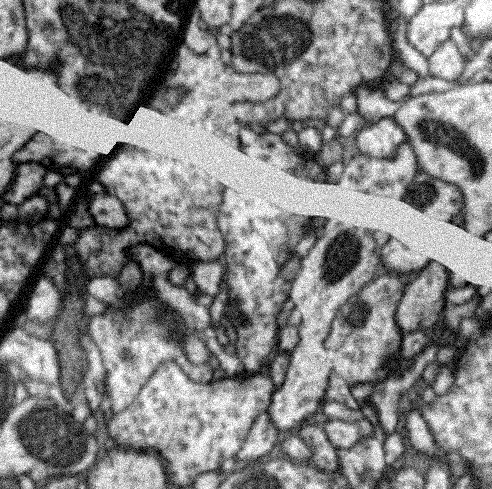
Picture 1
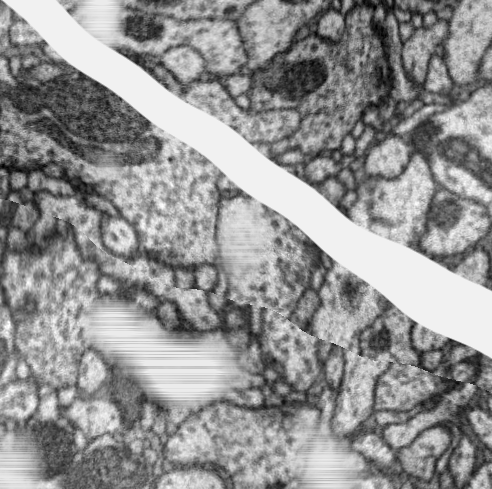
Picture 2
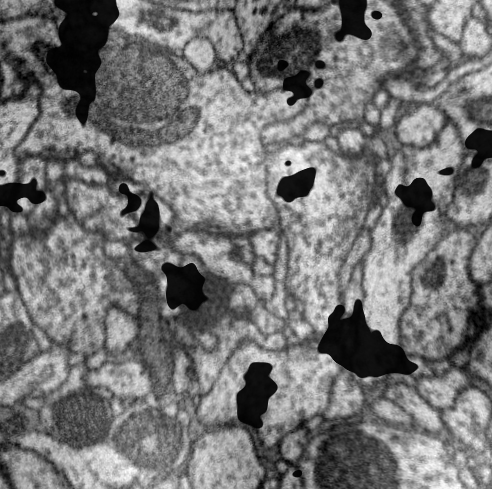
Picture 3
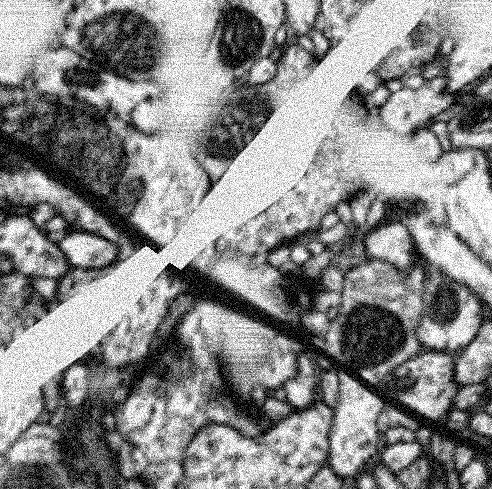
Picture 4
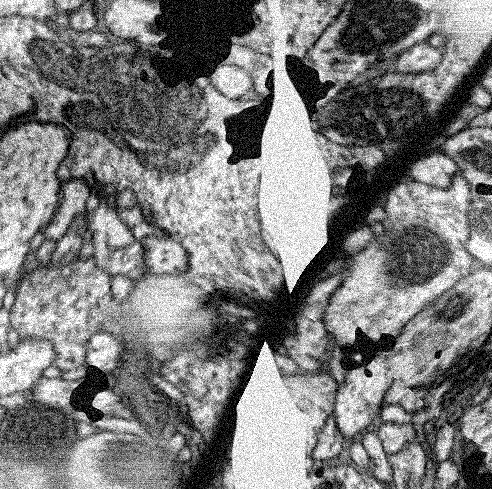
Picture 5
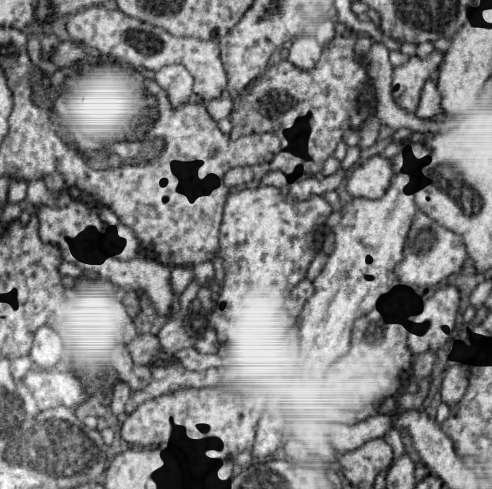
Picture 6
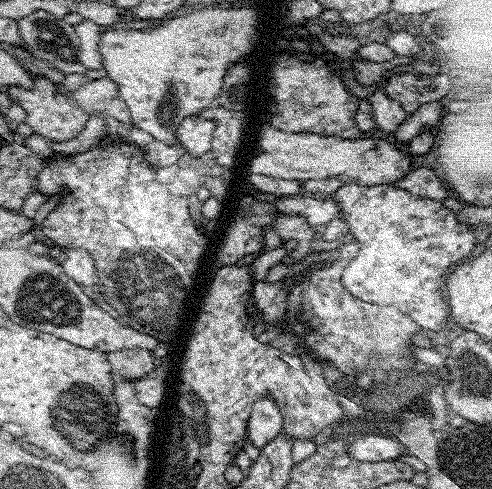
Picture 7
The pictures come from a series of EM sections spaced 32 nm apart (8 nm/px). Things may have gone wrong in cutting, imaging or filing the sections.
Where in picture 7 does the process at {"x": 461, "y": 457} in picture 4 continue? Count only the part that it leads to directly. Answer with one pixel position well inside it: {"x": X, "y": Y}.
{"x": 374, "y": 52}

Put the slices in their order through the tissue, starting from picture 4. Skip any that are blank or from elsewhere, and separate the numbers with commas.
4, 7, 5, 1, 3, 2, 6

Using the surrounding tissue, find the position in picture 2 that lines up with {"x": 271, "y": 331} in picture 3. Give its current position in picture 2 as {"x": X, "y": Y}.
{"x": 246, "y": 388}

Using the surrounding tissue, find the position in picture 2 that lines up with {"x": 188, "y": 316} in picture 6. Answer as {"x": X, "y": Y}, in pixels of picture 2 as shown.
{"x": 227, "y": 331}

